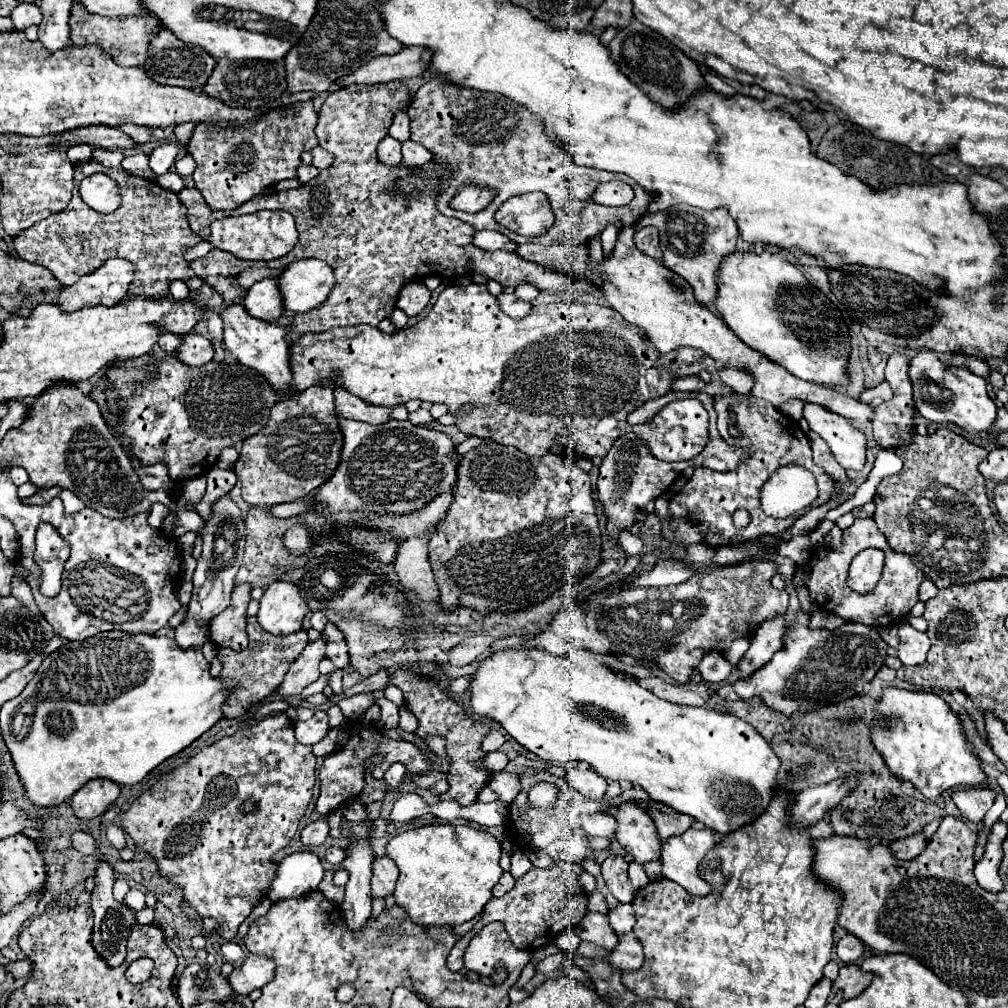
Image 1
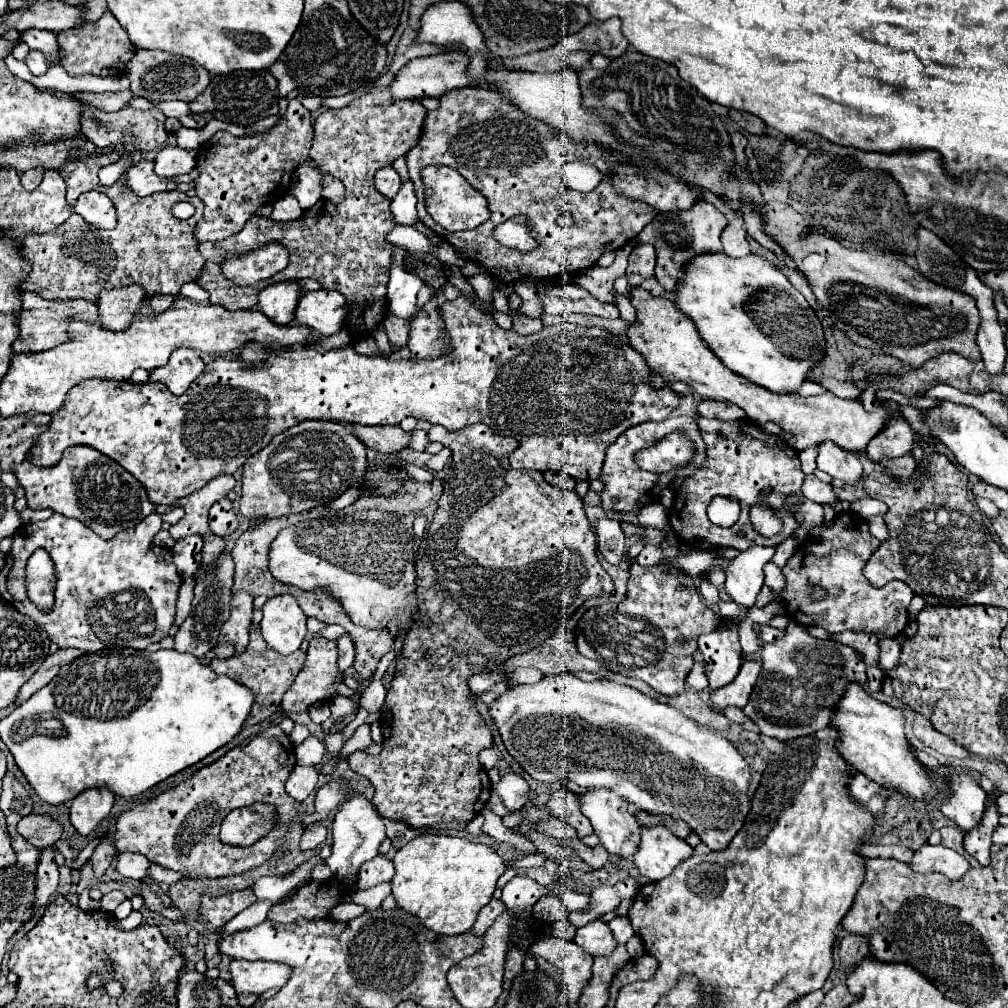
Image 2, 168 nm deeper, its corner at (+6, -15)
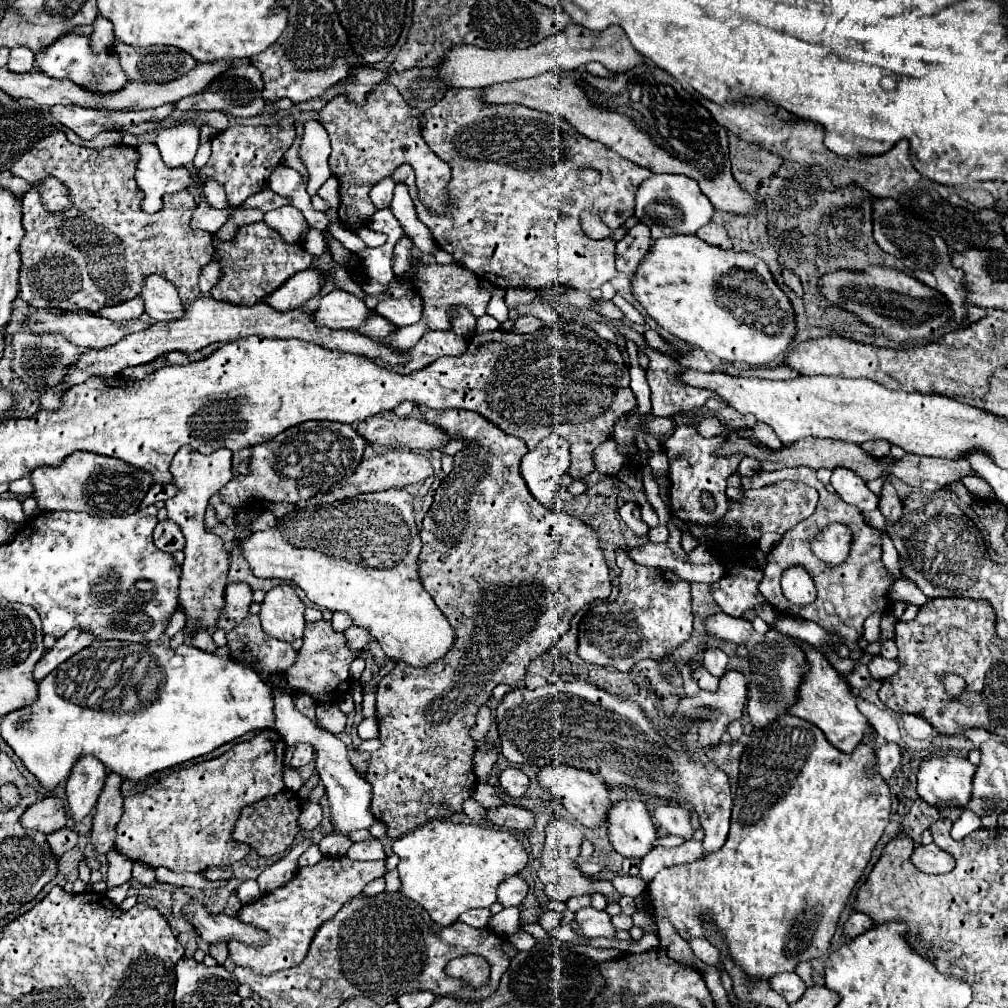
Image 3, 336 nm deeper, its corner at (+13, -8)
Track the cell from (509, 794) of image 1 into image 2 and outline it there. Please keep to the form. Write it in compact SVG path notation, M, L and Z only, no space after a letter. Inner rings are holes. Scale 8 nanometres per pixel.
M517 773L503 775L501 781L495 785L495 791L499 793L509 811L519 811L529 801L529 785Z

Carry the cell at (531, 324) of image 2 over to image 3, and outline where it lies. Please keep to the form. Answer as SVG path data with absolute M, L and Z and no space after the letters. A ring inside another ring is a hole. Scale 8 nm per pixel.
M522 316L522 318L518 318L514 322L512 332L514 334L528 334L528 332L534 332L538 328L542 328L542 322L538 318L534 318L534 316Z

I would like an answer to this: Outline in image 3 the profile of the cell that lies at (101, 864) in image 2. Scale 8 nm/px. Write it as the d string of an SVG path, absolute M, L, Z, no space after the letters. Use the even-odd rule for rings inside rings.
M114 772L108 774L106 788L102 790L98 804L96 804L96 814L92 822L92 846L98 854L108 854L114 850L114 840L116 840L116 824L122 816L122 796L120 796L120 784L122 778L114 776Z

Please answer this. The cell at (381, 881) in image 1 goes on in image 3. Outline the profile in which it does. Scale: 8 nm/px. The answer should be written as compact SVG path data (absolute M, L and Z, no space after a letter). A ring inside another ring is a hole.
M372 838L372 840L366 840L366 842L354 842L348 850L348 856L350 860L384 860L386 854L384 854L384 848L382 844Z

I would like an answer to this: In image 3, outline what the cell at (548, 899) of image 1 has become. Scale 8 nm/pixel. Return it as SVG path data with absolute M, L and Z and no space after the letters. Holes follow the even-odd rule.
M470 954L470 956L460 956L450 960L450 964L446 966L446 974L462 980L468 988L480 988L486 986L490 978L490 966L486 958Z

